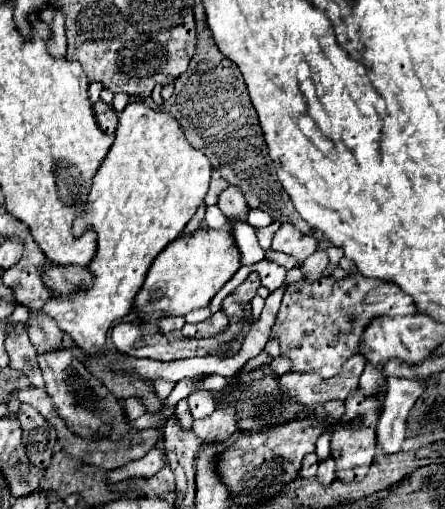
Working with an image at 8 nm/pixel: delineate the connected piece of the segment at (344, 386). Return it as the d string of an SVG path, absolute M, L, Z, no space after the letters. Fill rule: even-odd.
M357 353L331 379L321 379L319 375L309 375L309 373L307 375L285 373L279 377L279 385L283 393L289 395L289 399L307 407L331 399L345 401L347 395L353 395L359 389L359 377L363 369L365 369L365 357Z

